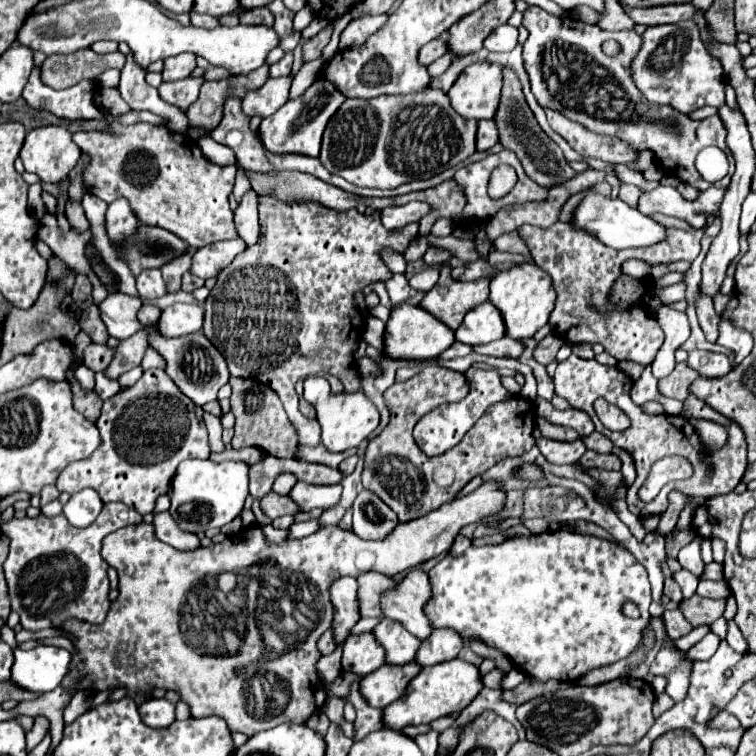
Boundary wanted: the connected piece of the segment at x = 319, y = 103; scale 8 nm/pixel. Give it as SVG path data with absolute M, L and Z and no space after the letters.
M311 84L301 98L289 100L275 114L263 118L259 126L259 134L265 148L273 154L303 154L303 156L317 158L325 124L335 114L339 104L343 104L343 100L345 96L339 96L339 92L331 88L331 84Z

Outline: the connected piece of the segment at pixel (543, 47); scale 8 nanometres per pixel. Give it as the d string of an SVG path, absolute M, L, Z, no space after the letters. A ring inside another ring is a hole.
M531 6L525 12L523 26L529 30L529 38L523 44L525 70L529 74L531 90L539 106L551 108L563 114L565 118L583 124L593 132L619 136L621 140L635 144L639 152L641 150L655 152L657 164L665 170L665 174L677 176L679 180L699 190L707 190L713 184L705 182L699 176L695 168L695 158L705 146L717 146L729 156L731 168L723 180L715 182L715 186L725 188L729 184L733 176L733 158L725 142L727 130L723 126L723 120L719 116L711 116L709 120L695 122L689 116L675 112L673 108L647 104L647 100L639 96L635 84L631 84L629 64L631 56L635 56L635 52L639 50L641 40L641 36L635 30L605 32L599 26L591 26L569 16L563 18L551 16L537 6ZM603 40L617 40L621 52L615 56L603 54L601 50Z

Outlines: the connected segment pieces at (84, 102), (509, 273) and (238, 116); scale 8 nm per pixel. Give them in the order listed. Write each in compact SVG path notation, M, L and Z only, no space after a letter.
M35 66L29 82L23 90L23 98L31 108L37 110L49 110L59 118L67 120L81 120L81 118L101 118L103 112L95 102L97 86L91 80L83 80L75 84L73 88L65 90L53 90L41 84L39 80L39 68Z
M523 262L509 270L495 272L491 278L489 302L501 310L507 326L507 336L513 340L531 338L541 326L545 326L547 316L555 308L555 298L557 294L555 294L551 276L545 270L537 268L537 264L533 262Z
M227 100L225 116L221 124L213 130L211 138L223 146L229 146L237 154L237 164L241 168L271 174L275 168L269 164L263 144L257 138L257 132L249 128L249 118L241 110L241 100Z

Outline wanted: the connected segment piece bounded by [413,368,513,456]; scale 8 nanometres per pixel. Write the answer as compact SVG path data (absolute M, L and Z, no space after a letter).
M469 368L465 372L467 384L469 384L469 394L467 398L463 398L461 402L451 402L451 404L441 404L439 408L427 412L417 424L415 424L415 442L417 446L427 454L427 456L439 456L443 452L447 452L449 448L453 448L455 444L459 444L459 440L465 436L465 432L485 414L485 410L497 402L509 400L513 398L513 394L509 394L501 382L499 382L499 374L495 368L491 370L481 370L481 368Z

